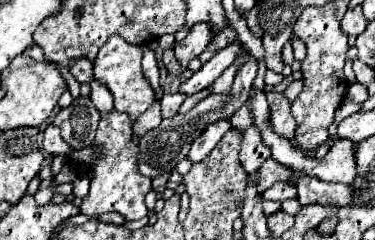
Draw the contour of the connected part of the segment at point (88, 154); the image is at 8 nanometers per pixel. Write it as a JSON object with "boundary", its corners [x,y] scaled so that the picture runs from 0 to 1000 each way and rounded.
{"boundary":[[[296,463],[291,479],[275,479],[264,504],[264,538],[259,538],[259,571],[248,604],[269,604],[269,638],[248,638],[243,621],[221,621],[211,638],[189,638],[184,604],[163,579],[157,538],[147,521],[131,521],[115,554],[115,621],[136,646],[173,646],[189,671],[200,671],[211,696],[237,696],[237,713],[248,721],[243,746],[243,788],[227,821],[227,838],[216,846],[216,888],[253,904],[264,888],[296,888],[312,879],[323,888],[339,921],[355,913],[381,913],[397,879],[387,863],[387,813],[403,796],[403,746],[381,738],[365,713],[360,688],[360,596],[355,579],[355,504],[344,496],[344,479],[333,471],[312,471]]]}

